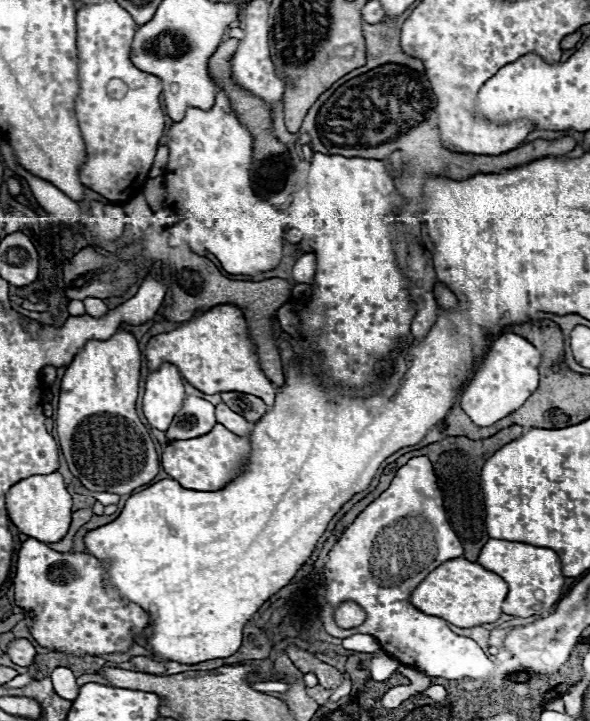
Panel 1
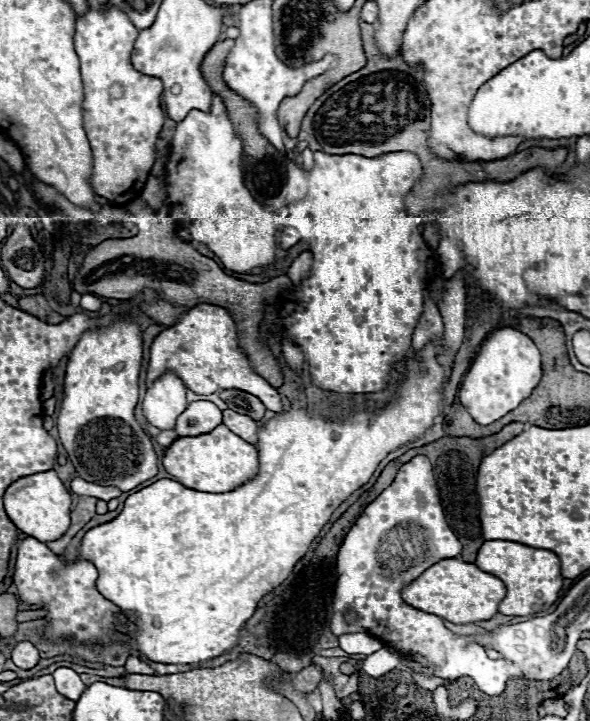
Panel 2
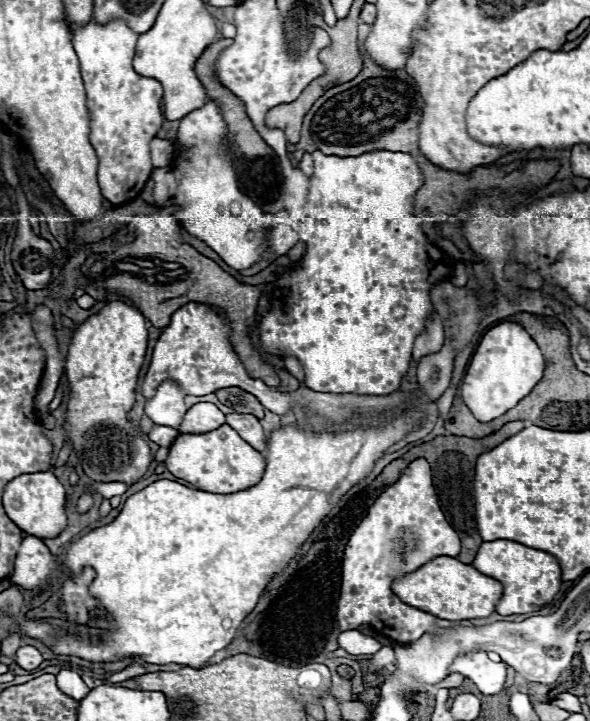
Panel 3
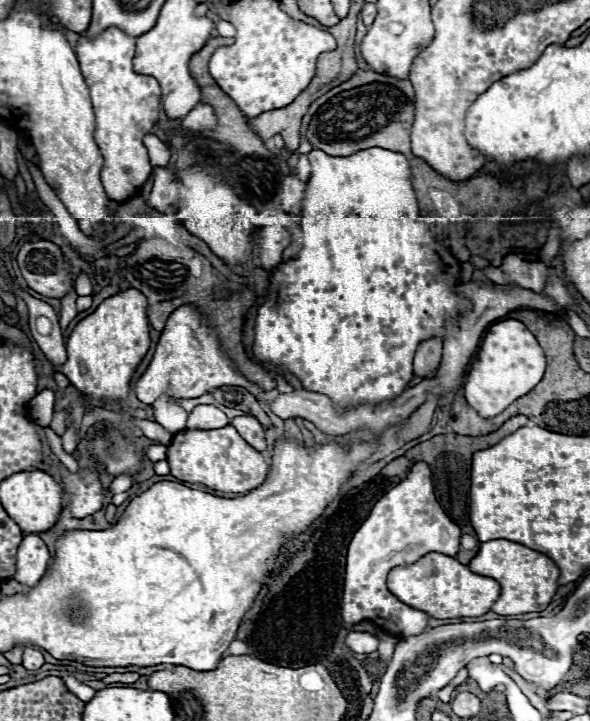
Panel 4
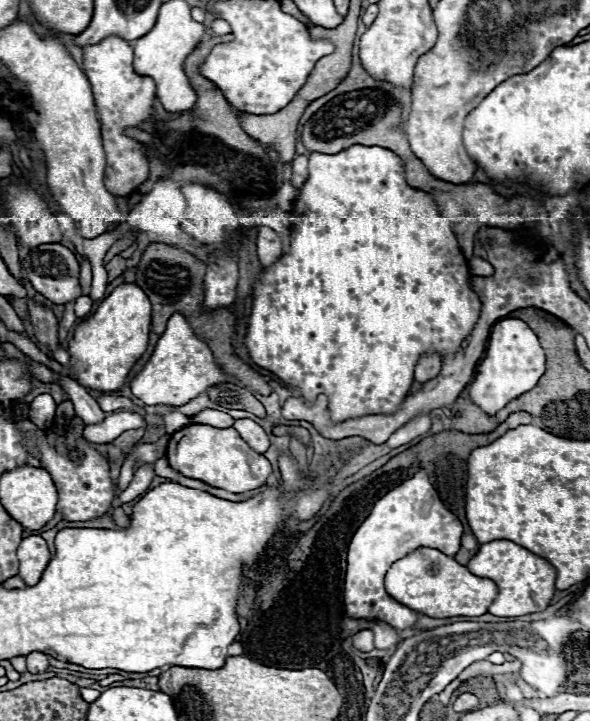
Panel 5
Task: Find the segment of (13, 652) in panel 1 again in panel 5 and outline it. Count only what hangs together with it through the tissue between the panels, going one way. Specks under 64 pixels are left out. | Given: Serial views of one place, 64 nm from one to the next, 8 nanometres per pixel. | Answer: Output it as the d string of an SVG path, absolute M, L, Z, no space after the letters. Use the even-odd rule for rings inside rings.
M32 652L26 656L26 662L28 662L28 670L32 674L44 674L48 668L50 668L50 662L48 662L48 656L42 654L42 652Z

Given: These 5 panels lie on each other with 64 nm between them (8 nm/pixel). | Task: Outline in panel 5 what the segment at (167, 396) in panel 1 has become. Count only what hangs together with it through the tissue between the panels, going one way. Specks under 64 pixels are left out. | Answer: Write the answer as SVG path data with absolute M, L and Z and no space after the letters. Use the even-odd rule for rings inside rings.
M168 412L162 416L164 428L168 434L174 434L174 430L180 430L182 426L188 426L191 423L191 417L184 416L180 412Z

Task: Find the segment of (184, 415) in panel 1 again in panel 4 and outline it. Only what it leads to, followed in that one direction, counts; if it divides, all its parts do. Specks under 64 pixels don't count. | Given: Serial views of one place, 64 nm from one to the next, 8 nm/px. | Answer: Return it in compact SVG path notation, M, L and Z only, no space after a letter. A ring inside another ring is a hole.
M202 404L202 406L196 406L188 414L186 428L204 428L204 430L210 430L214 426L228 426L228 424L230 424L230 418L224 412L220 412L216 406Z

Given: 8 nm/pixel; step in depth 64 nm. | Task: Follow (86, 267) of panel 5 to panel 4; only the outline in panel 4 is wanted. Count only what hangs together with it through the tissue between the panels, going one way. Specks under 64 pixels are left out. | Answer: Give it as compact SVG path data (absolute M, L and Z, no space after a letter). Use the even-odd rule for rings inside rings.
M88 272L78 274L76 278L76 294L78 296L90 296L92 294L92 278Z

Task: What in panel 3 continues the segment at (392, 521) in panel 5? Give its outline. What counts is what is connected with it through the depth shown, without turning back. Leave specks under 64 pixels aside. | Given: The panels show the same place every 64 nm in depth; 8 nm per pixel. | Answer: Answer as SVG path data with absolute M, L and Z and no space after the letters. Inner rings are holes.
M418 458L408 464L396 484L380 494L346 544L338 598L338 628L356 630L362 624L370 624L398 644L418 640L426 632L438 632L434 624L436 616L400 602L390 590L390 584L394 576L414 572L434 556L458 556L458 552L460 538L438 504L430 464Z

